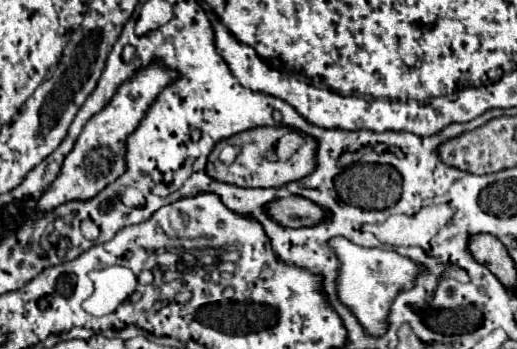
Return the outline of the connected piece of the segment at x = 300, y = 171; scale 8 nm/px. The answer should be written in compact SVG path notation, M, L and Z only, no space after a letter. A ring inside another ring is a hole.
M267 126L267 128L251 128L251 130L245 130L241 134L235 134L231 138L225 138L221 140L213 152L209 154L209 162L207 162L207 172L211 178L215 180L221 180L221 182L227 182L227 184L237 184L237 186L245 186L245 188L279 188L279 186L285 186L293 180L301 180L305 176L309 176L313 170L315 170L315 154L317 154L317 140L313 138L307 138L305 144L301 144L297 148L297 152L281 162L277 158L277 152L275 152L275 146L277 146L277 140L287 134L291 128L289 126ZM225 144L229 146L239 146L241 152L237 154L235 162L233 164L223 164L219 160L219 152L225 148Z

